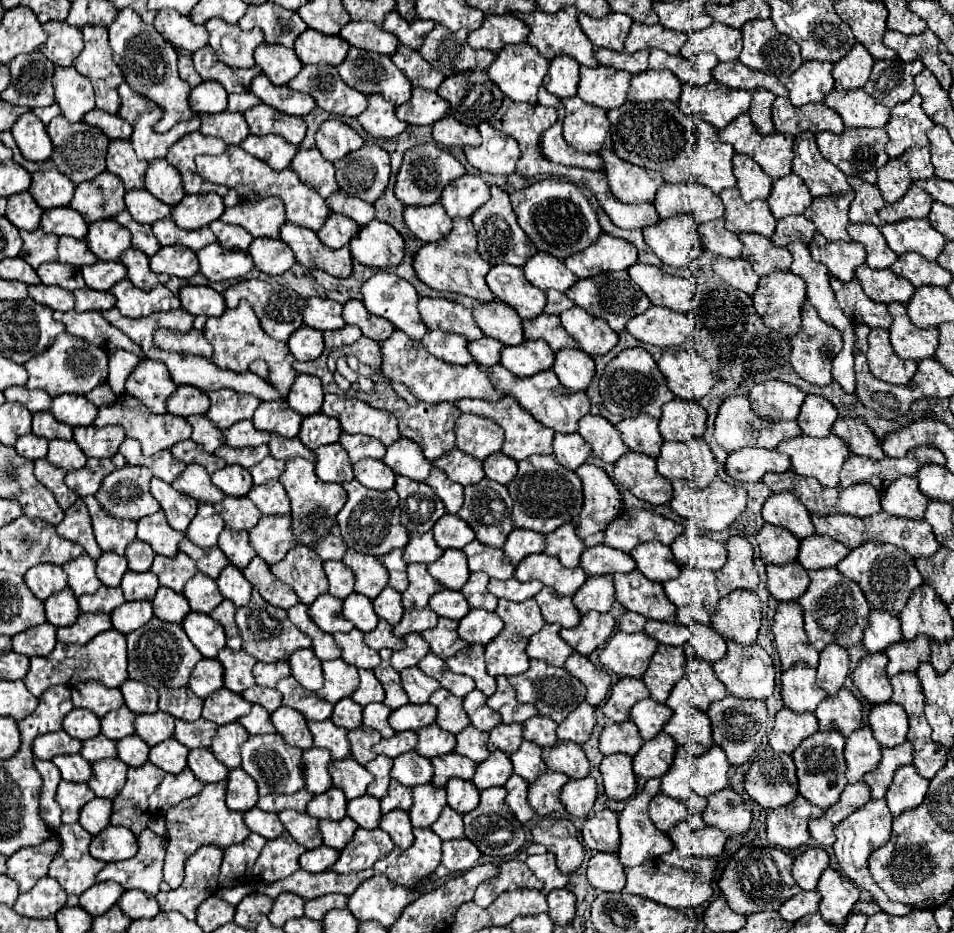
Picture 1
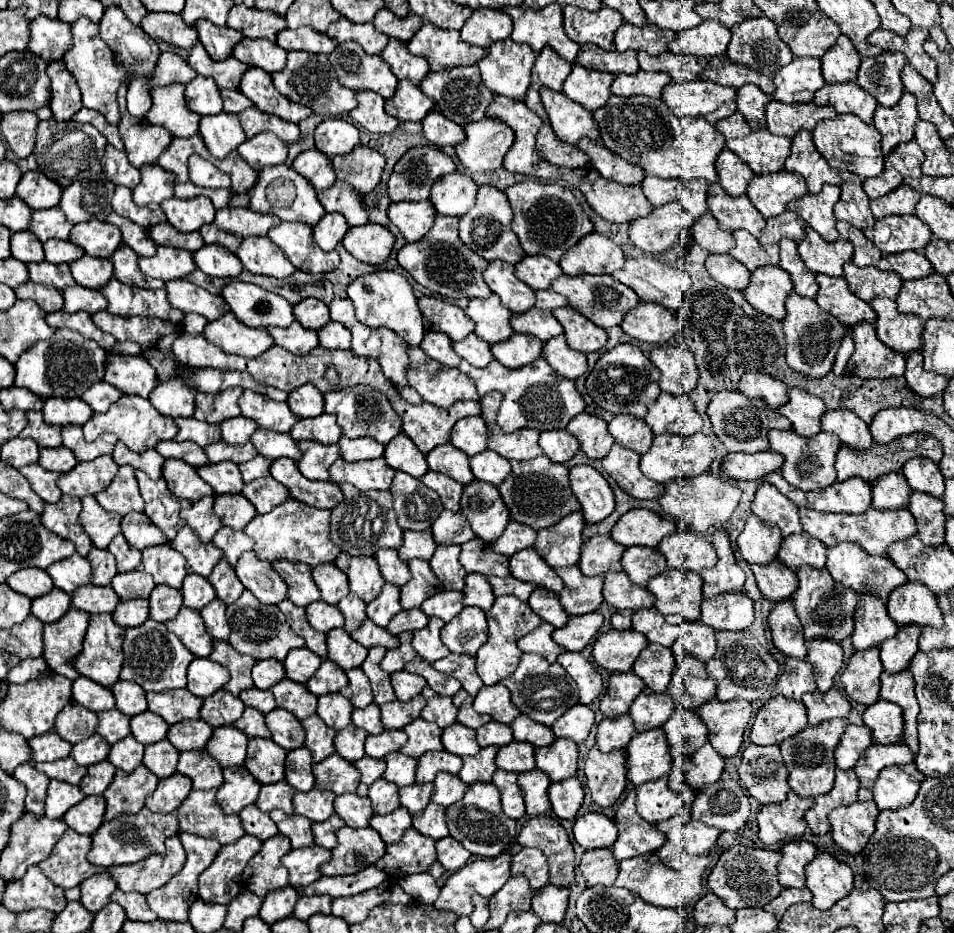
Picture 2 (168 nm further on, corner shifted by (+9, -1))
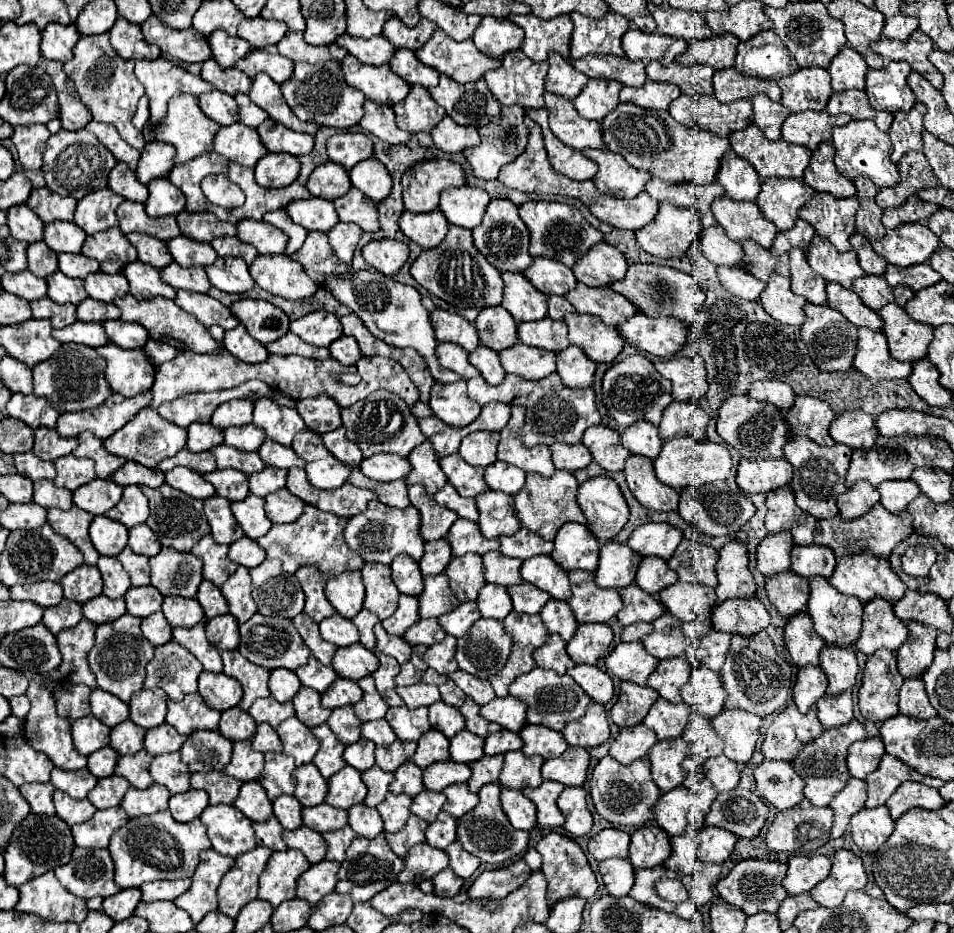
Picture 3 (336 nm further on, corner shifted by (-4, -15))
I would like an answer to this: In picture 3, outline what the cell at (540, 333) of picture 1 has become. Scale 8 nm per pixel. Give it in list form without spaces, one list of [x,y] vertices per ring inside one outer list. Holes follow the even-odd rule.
[[[543,317],[539,321],[519,323],[517,327],[519,341],[537,349],[559,353],[565,347],[569,347],[567,341],[567,327],[563,321],[553,321],[549,317]]]

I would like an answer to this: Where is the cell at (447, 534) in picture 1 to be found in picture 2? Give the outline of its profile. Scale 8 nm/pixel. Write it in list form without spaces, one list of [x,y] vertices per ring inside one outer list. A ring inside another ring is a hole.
[[[452,511],[440,513],[440,517],[432,523],[432,535],[436,545],[462,545],[476,537],[468,521],[464,521],[464,515]]]

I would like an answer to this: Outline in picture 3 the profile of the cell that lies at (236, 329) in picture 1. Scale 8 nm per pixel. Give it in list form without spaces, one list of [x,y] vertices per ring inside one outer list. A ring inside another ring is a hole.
[[[239,323],[231,331],[225,331],[223,345],[233,357],[237,357],[239,361],[245,361],[245,363],[261,363],[269,357],[267,349],[259,341],[255,341],[253,337],[247,335],[243,323]]]

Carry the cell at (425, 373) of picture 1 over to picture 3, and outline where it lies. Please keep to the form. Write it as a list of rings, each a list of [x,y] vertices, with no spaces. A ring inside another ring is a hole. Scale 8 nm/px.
[[[465,381],[435,383],[431,389],[429,405],[433,415],[451,427],[467,427],[481,411],[481,405],[467,397]]]

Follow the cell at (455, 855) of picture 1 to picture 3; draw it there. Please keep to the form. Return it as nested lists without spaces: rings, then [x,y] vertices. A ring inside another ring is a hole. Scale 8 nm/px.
[[[459,841],[451,843],[451,845],[445,849],[445,853],[449,855],[449,867],[451,867],[451,869],[457,873],[457,877],[461,877],[461,879],[469,879],[469,877],[477,871],[477,867],[481,865],[481,861],[479,861],[475,855],[471,855],[469,851],[465,851]]]

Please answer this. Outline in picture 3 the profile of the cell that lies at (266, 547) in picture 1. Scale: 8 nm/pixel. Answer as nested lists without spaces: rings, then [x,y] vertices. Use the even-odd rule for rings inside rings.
[[[305,505],[297,521],[287,525],[273,525],[267,531],[267,535],[257,539],[257,543],[267,551],[267,559],[281,559],[285,573],[295,573],[299,567],[305,567],[305,565],[319,565],[321,571],[335,577],[341,571],[355,571],[365,565],[363,557],[357,555],[357,551],[349,549],[349,545],[343,539],[345,523],[347,519],[343,517]]]

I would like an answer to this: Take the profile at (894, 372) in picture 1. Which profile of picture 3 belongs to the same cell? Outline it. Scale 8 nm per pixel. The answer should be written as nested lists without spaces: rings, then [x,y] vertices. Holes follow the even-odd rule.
[[[861,327],[857,333],[857,355],[853,365],[863,375],[875,383],[883,379],[907,379],[911,375],[909,361],[897,361],[889,355],[887,339],[881,331],[869,331]]]

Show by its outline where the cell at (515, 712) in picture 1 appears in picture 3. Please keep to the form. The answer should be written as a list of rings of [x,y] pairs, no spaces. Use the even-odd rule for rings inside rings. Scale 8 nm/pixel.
[[[495,697],[491,703],[481,707],[481,715],[489,721],[499,723],[501,727],[519,733],[521,727],[527,723],[527,705],[521,703],[517,697]]]

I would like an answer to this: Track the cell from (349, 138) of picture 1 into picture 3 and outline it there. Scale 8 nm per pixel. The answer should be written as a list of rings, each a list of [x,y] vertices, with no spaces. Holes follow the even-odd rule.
[[[339,133],[327,141],[329,161],[343,165],[347,171],[359,161],[373,157],[373,143],[365,133]]]

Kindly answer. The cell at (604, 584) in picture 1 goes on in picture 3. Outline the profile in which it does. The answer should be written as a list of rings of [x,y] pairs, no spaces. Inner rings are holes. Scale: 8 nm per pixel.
[[[569,571],[571,599],[569,605],[579,623],[607,623],[621,609],[621,597],[615,589],[603,589],[595,583],[591,571]]]

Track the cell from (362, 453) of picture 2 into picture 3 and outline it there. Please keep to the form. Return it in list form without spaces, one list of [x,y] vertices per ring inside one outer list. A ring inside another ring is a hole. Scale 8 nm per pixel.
[[[375,455],[369,459],[363,459],[359,469],[375,481],[397,481],[405,479],[411,471],[411,463],[399,455]]]

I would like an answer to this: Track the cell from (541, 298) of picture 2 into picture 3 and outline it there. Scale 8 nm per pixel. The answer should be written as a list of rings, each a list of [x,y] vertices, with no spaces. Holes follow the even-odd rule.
[[[561,295],[549,297],[549,299],[547,299],[547,305],[549,305],[547,315],[549,315],[551,319],[563,319],[565,313],[573,313],[573,311],[575,311],[573,305],[571,305],[565,297],[561,297]]]

